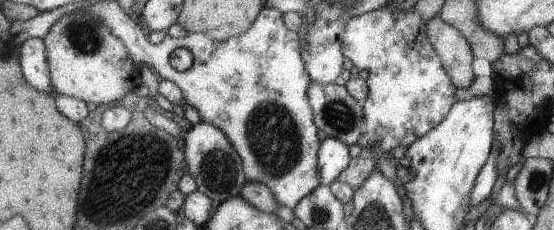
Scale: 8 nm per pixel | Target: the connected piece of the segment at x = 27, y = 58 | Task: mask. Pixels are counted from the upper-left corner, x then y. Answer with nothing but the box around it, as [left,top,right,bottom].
[17,37,52,92]

